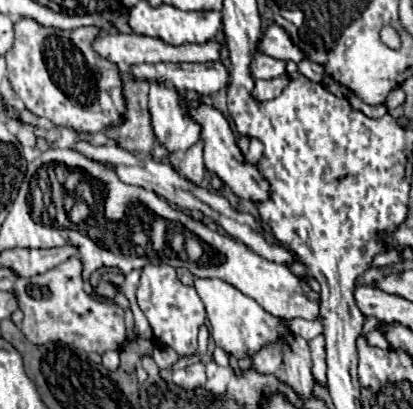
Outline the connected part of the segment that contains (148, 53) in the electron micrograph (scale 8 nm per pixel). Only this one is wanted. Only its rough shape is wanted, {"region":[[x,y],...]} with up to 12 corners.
{"region":[[144,34],[100,36],[114,64],[220,60],[222,44],[168,46]]}

